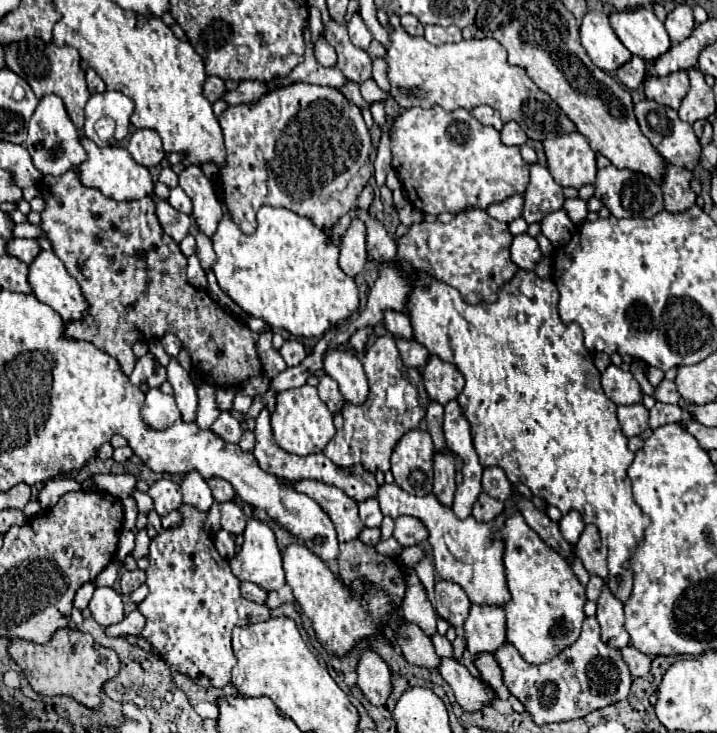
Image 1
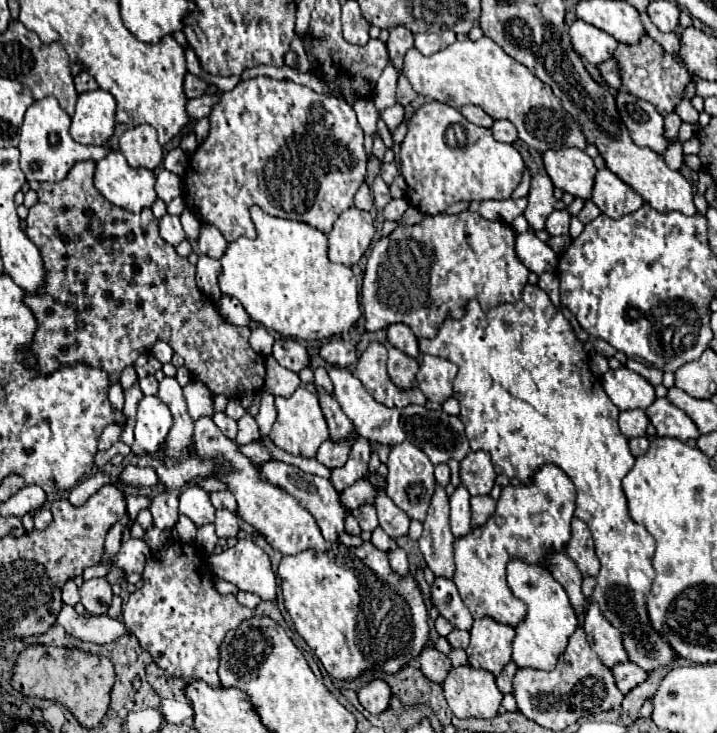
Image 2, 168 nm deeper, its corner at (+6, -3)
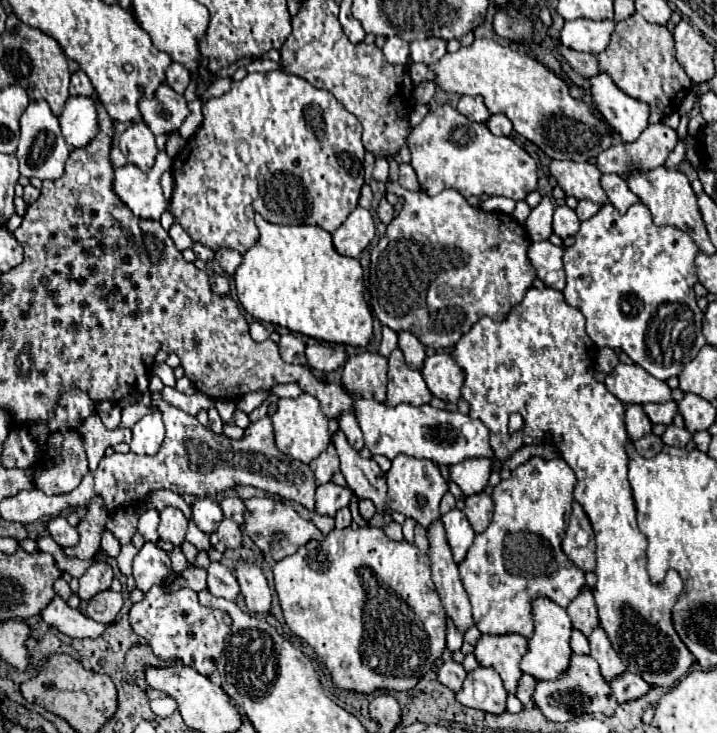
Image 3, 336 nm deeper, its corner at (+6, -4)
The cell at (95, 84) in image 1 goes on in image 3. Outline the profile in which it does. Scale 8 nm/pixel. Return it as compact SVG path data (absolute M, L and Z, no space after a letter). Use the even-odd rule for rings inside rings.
M82 70L74 72L70 78L70 96L92 96L92 94L94 94L94 86L90 78Z

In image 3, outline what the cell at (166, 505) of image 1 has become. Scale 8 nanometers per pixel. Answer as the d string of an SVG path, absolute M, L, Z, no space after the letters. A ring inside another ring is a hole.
M164 508L160 512L160 540L170 542L172 546L180 546L184 542L188 530L188 520L184 518L184 514L178 508Z

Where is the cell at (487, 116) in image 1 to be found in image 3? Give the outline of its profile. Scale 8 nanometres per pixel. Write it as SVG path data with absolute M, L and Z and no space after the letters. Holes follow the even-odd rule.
M462 96L458 102L458 112L474 122L486 122L490 118L490 112L486 110L482 98L474 98L474 96Z

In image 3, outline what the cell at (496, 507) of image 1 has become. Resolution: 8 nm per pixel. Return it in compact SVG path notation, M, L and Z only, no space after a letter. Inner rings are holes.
M474 494L466 498L464 514L476 532L482 532L488 528L492 520L492 508L494 508L494 502L488 494Z

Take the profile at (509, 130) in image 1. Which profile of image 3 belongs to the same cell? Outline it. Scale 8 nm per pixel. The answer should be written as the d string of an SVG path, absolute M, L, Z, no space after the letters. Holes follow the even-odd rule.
M492 114L486 122L486 126L490 128L492 134L496 136L510 136L512 132L512 122L504 116L504 114Z

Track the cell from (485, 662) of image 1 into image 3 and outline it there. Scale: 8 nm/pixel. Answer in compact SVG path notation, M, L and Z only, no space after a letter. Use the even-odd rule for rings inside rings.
M524 674L520 684L518 684L518 700L524 704L524 708L534 706L534 700L532 700L534 686L536 686L536 678L530 676L530 674Z

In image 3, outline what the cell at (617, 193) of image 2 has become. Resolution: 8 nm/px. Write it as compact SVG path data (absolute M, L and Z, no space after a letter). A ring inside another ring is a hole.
M604 174L602 176L602 188L608 194L608 202L618 208L618 212L626 212L632 204L640 202L640 198L628 188L626 180L620 178L618 174Z

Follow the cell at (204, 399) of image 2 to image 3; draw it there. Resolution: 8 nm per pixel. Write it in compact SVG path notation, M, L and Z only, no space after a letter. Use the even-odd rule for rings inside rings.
M165 362L155 363L152 367L153 373L156 374L165 386L175 388L176 379L174 377L174 370L169 367Z

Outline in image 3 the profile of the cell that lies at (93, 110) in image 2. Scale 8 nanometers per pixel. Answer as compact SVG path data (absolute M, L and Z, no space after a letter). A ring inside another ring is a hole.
M82 96L68 98L58 120L64 138L72 148L86 146L98 132L96 106L94 100L90 98L82 98Z

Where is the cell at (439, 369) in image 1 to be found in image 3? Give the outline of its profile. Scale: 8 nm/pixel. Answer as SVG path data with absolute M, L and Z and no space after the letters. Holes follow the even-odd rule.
M446 352L428 356L424 362L422 376L428 384L428 390L444 400L444 402L458 402L462 396L464 374L462 368L454 362L454 358Z

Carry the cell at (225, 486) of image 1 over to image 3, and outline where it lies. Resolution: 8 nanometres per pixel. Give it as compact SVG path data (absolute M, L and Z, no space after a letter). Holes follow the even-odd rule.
M228 496L228 498L224 498L224 500L220 502L220 506L222 506L226 518L234 520L238 526L244 524L244 510L246 510L246 506L244 506L244 500L242 500L242 498L238 498L238 496Z

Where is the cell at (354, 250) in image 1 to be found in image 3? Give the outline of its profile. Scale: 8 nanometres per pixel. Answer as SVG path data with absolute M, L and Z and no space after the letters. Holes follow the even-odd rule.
M358 206L346 218L346 222L336 232L332 232L332 238L334 238L334 246L336 246L338 254L358 258L360 252L366 250L366 246L370 244L374 234L376 234L376 228L374 228L370 210Z

